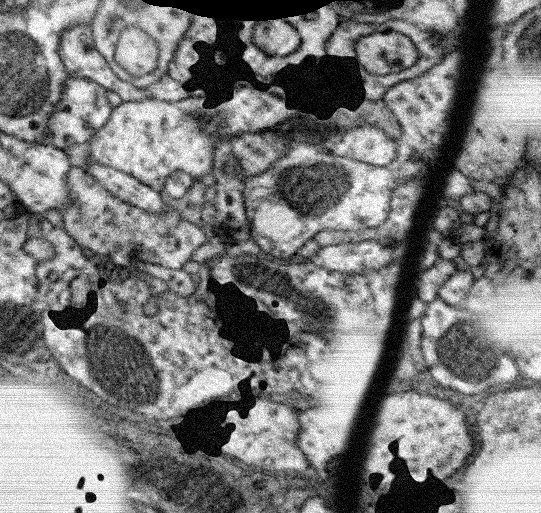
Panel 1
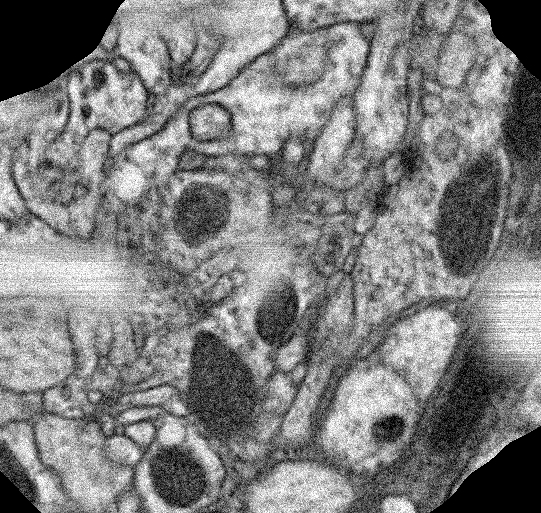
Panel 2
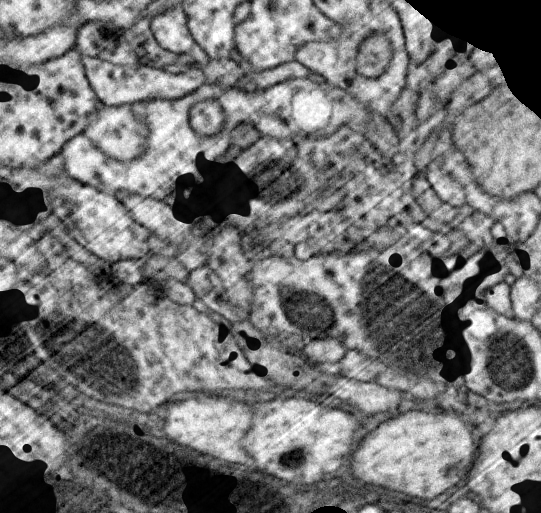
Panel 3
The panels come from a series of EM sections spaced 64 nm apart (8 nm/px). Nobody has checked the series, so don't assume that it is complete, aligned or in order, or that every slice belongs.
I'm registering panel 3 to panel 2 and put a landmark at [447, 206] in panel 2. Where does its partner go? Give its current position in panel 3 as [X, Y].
[107, 336]

